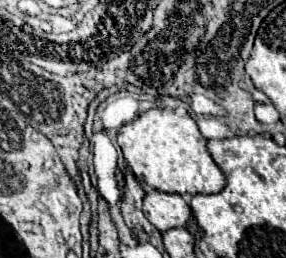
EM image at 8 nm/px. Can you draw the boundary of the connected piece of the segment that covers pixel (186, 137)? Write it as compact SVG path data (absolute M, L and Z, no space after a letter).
M161 108L147 110L119 130L117 142L127 164L135 172L135 178L139 182L147 182L155 190L193 196L217 194L225 188L225 176L207 152L207 140L189 114L177 114Z

